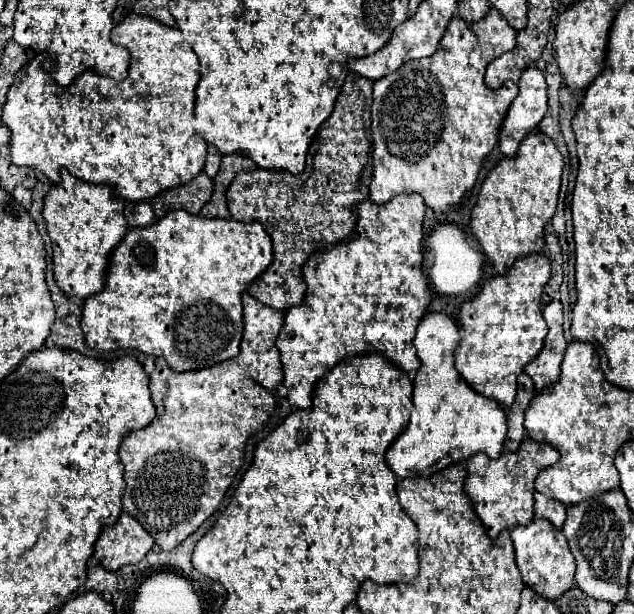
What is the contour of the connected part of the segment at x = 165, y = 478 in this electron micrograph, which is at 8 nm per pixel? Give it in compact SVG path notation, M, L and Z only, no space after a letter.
M244 293L244 337L240 353L224 363L190 373L172 373L164 359L156 359L150 391L156 419L120 445L126 491L122 507L164 549L172 551L192 535L222 503L238 469L250 435L264 429L274 411L272 393L284 375L276 337L284 313L258 303Z

